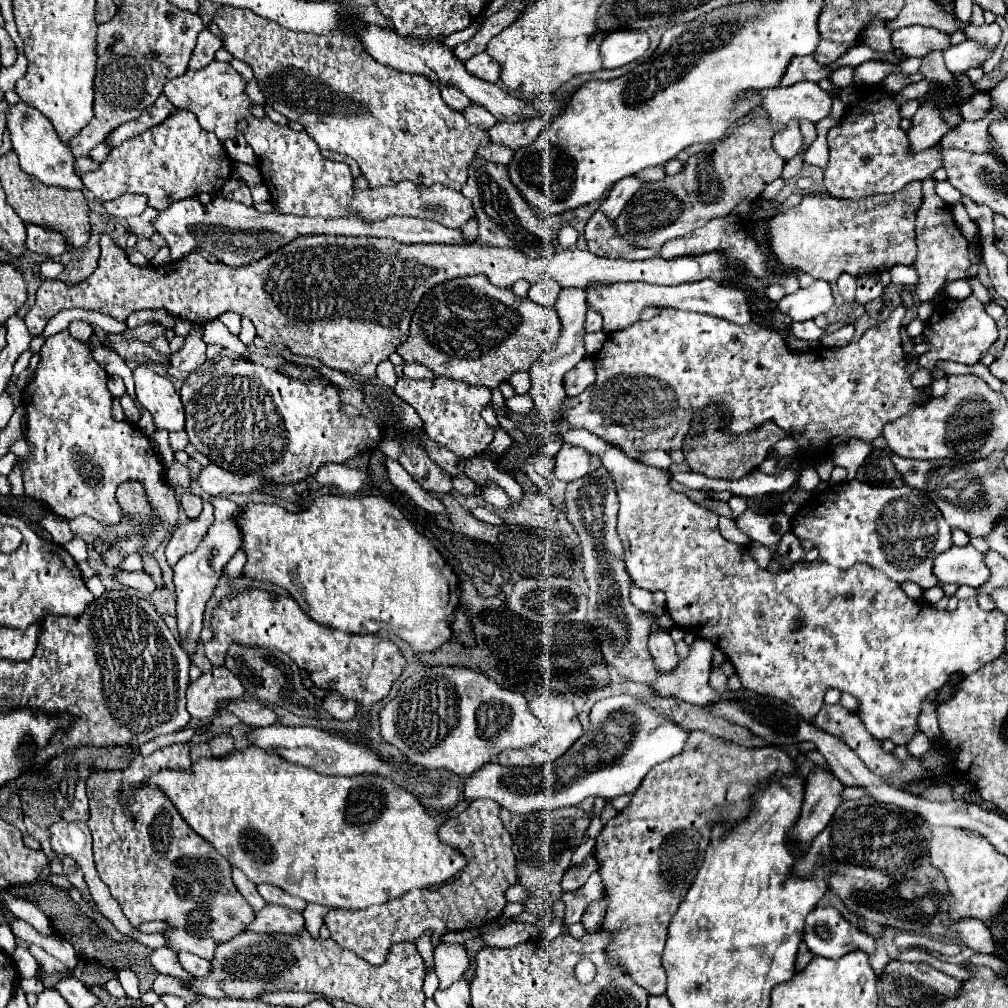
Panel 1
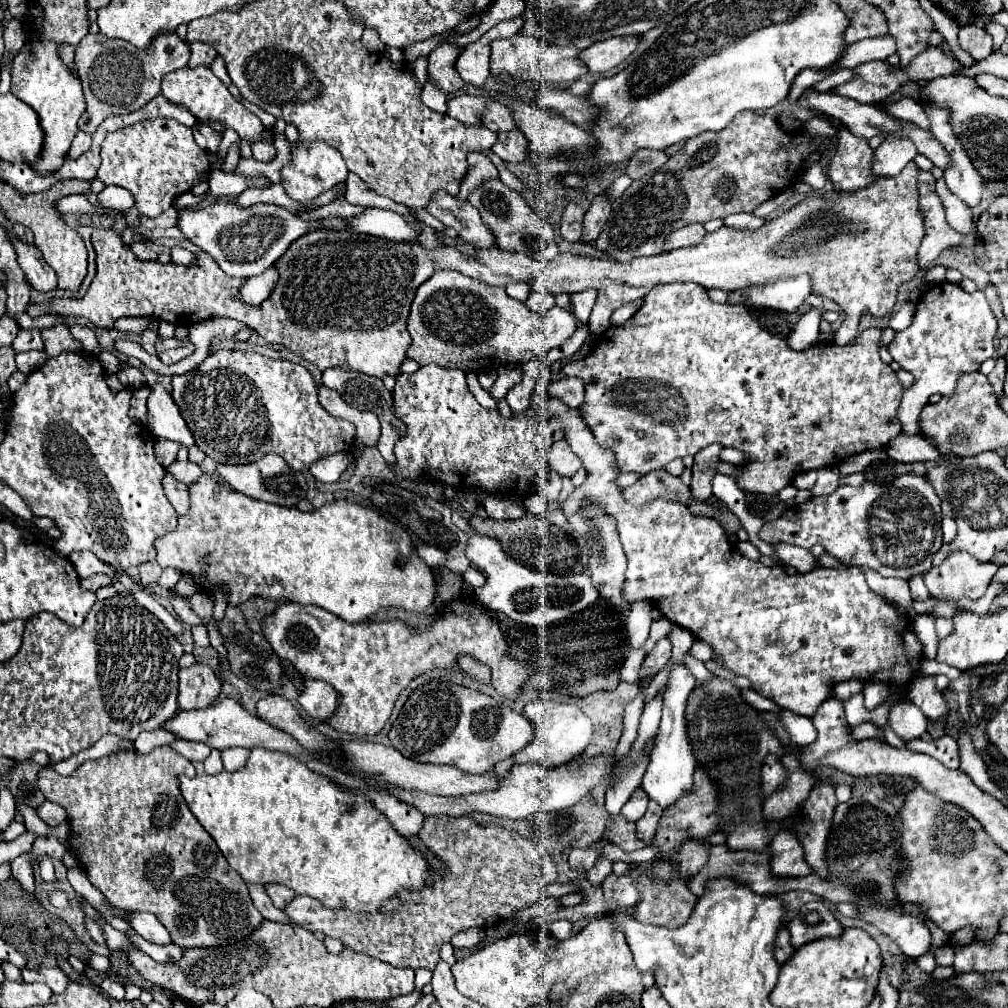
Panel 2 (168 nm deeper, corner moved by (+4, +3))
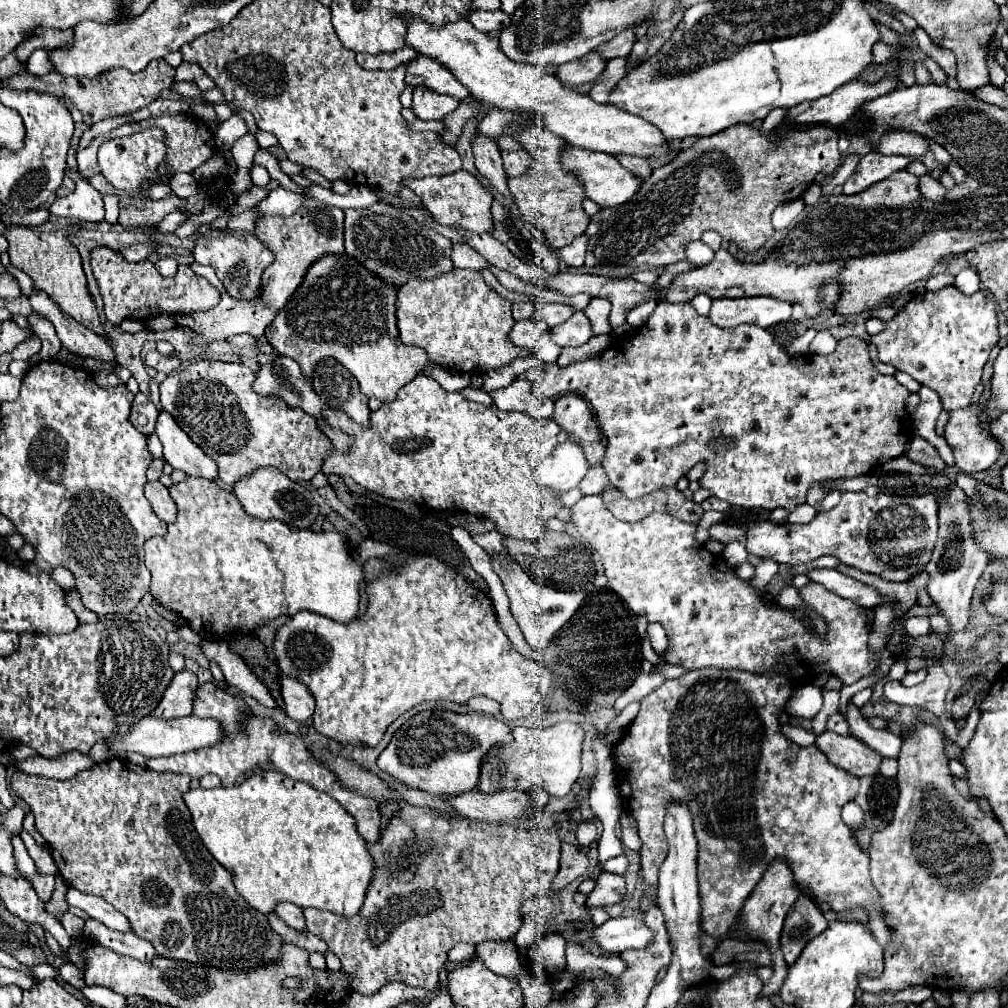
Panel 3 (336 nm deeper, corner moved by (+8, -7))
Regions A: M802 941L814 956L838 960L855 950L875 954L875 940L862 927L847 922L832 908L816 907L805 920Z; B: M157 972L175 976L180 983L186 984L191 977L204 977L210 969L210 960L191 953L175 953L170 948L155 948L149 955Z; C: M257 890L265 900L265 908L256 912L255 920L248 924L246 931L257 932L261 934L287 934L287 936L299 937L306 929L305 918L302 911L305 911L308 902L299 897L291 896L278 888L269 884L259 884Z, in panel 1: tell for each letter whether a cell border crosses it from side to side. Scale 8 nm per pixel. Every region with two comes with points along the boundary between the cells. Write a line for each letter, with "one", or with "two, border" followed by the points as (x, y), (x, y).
A: one
B: two, border (178, 953), (178, 963), (192, 976)
C: two, border (266, 904), (278, 904), (301, 911)

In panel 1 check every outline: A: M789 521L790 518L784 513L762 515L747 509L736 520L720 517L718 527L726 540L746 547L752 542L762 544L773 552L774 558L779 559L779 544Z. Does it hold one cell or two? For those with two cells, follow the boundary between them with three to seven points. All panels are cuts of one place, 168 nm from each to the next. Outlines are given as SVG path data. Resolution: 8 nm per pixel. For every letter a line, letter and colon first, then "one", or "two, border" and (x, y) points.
A: two, border (736, 520), (737, 527), (752, 541)

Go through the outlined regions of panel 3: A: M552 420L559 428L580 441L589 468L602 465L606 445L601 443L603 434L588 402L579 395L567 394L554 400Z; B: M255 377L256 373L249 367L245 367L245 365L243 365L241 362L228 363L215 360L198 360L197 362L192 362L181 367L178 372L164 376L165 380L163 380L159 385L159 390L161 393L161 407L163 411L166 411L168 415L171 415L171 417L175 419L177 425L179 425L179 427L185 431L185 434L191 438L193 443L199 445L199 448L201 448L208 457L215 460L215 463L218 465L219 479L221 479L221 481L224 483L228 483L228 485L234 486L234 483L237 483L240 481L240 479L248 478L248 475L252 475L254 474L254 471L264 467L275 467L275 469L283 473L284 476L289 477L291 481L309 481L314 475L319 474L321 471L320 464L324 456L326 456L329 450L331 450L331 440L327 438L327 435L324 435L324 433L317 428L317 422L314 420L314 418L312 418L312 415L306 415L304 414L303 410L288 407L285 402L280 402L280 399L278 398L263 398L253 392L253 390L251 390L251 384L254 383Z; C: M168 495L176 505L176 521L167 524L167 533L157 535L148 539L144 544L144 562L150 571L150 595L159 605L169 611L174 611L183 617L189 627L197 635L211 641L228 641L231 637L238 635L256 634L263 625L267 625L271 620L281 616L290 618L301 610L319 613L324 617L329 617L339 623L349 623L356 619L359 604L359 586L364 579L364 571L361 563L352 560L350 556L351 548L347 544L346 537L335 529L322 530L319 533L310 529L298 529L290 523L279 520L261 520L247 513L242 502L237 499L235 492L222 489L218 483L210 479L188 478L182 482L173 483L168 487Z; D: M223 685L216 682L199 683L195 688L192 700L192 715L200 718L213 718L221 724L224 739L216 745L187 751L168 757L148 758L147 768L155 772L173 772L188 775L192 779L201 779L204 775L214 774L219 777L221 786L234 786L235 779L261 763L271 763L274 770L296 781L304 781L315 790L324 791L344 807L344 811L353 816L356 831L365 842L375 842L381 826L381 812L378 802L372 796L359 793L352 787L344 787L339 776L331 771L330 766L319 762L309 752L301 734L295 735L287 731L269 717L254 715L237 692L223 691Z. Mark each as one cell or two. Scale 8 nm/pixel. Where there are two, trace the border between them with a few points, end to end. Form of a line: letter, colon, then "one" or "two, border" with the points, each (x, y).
A: one
B: one
C: one
D: one

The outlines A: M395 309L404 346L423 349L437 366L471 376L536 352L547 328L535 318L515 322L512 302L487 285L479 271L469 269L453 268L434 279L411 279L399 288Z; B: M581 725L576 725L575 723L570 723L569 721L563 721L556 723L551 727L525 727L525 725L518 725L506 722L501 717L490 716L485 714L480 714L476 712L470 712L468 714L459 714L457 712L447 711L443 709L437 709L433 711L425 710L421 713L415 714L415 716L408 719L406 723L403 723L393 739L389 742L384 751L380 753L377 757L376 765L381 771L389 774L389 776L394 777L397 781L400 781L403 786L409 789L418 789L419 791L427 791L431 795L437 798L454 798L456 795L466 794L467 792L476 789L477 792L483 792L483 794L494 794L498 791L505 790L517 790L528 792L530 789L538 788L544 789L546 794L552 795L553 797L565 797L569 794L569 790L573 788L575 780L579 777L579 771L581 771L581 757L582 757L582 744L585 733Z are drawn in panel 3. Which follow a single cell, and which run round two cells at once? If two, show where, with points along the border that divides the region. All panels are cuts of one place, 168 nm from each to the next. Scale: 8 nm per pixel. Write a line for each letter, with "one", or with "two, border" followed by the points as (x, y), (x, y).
A: two, border (515, 322), (507, 333), (507, 337), (515, 345), (528, 349), (531, 352)
B: two, border (511, 725), (511, 741), (496, 743), (480, 760), (478, 780), (475, 783), (476, 788)

